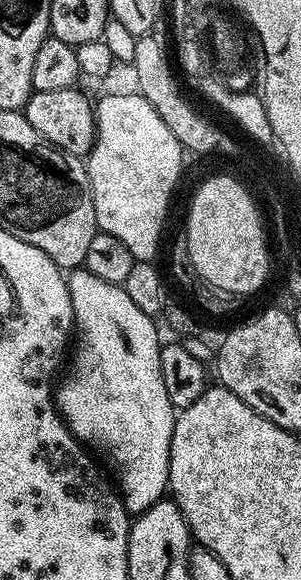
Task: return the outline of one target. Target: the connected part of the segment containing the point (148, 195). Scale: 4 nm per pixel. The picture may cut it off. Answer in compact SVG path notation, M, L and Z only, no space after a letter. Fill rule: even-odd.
M136 91L109 93L95 105L97 137L87 158L98 230L115 235L138 261L153 261L169 196L181 177L183 150L155 107Z

